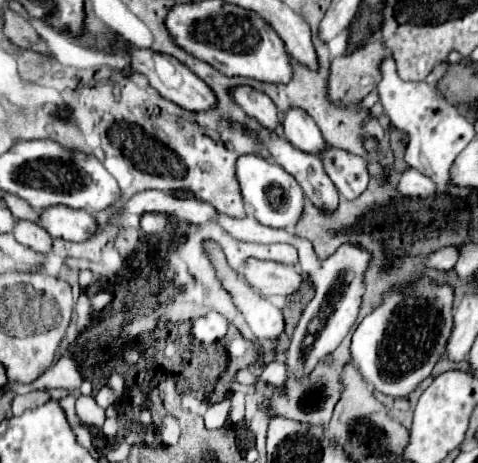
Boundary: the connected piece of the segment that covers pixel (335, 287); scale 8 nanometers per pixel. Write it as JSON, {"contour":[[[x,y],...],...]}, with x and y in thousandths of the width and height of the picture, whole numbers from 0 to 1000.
{"contour":[[[609,510],[609,523],[626,540],[626,570],[634,579],[634,592],[651,605],[651,613],[659,613],[659,644],[642,657],[605,747],[600,795],[626,821],[626,816],[638,816],[663,790],[667,773],[697,760],[713,743],[713,734],[726,726],[734,704],[743,700],[755,644],[764,631],[759,596],[772,566],[772,544],[747,531],[722,527],[692,557],[672,566],[663,562],[649,523],[634,514],[617,514],[617,510]]]}

